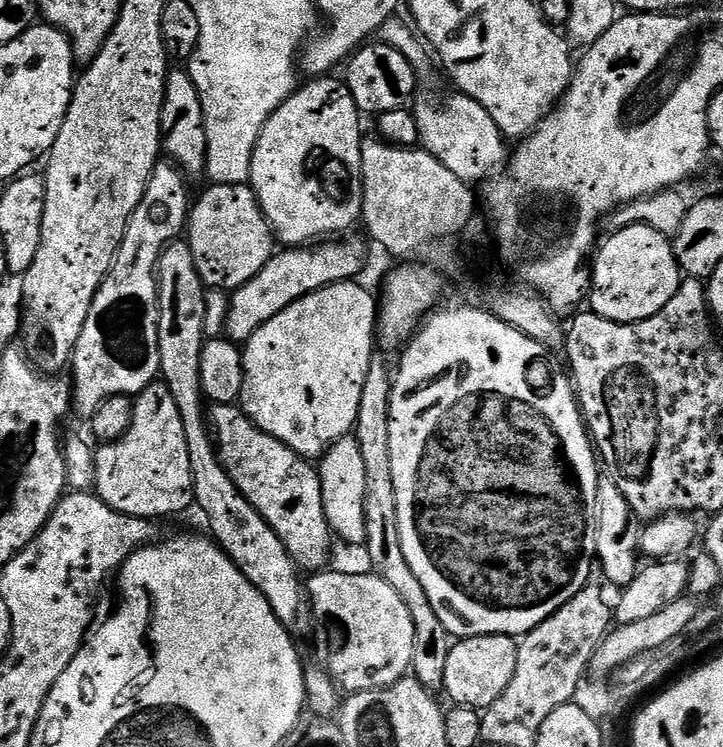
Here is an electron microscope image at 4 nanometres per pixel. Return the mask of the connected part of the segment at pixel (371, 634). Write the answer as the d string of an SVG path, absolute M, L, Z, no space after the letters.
M321 570L307 581L306 592L310 597L310 608L312 604L312 616L316 619L316 656L319 667L323 668L333 681L341 689L345 688L345 693L372 692L375 688L388 688L394 682L405 679L409 675L412 666L412 651L414 650L414 622L410 622L410 610L406 610L406 602L394 589L382 579L382 577L364 572L332 572L333 570Z

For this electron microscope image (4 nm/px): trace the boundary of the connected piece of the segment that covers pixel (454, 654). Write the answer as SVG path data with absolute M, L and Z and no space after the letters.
M470 636L460 638L449 647L446 658L446 682L444 692L452 699L453 705L461 708L475 708L483 710L491 704L510 686L510 678L514 678L514 666L516 665L517 641L511 636Z

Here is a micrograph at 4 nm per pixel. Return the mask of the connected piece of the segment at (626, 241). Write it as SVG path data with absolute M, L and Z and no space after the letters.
M645 224L626 226L607 238L609 240L605 244L603 241L595 249L590 264L591 311L619 324L636 324L658 314L658 310L662 310L662 306L674 298L682 279L673 241L658 234L658 230L650 230L650 226Z

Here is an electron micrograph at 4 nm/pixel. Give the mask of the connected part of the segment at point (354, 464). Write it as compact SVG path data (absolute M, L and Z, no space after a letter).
M345 438L332 445L318 461L322 484L322 506L326 510L326 522L332 527L333 537L348 544L363 545L366 538L366 466L362 463L362 450L358 450L355 438Z

